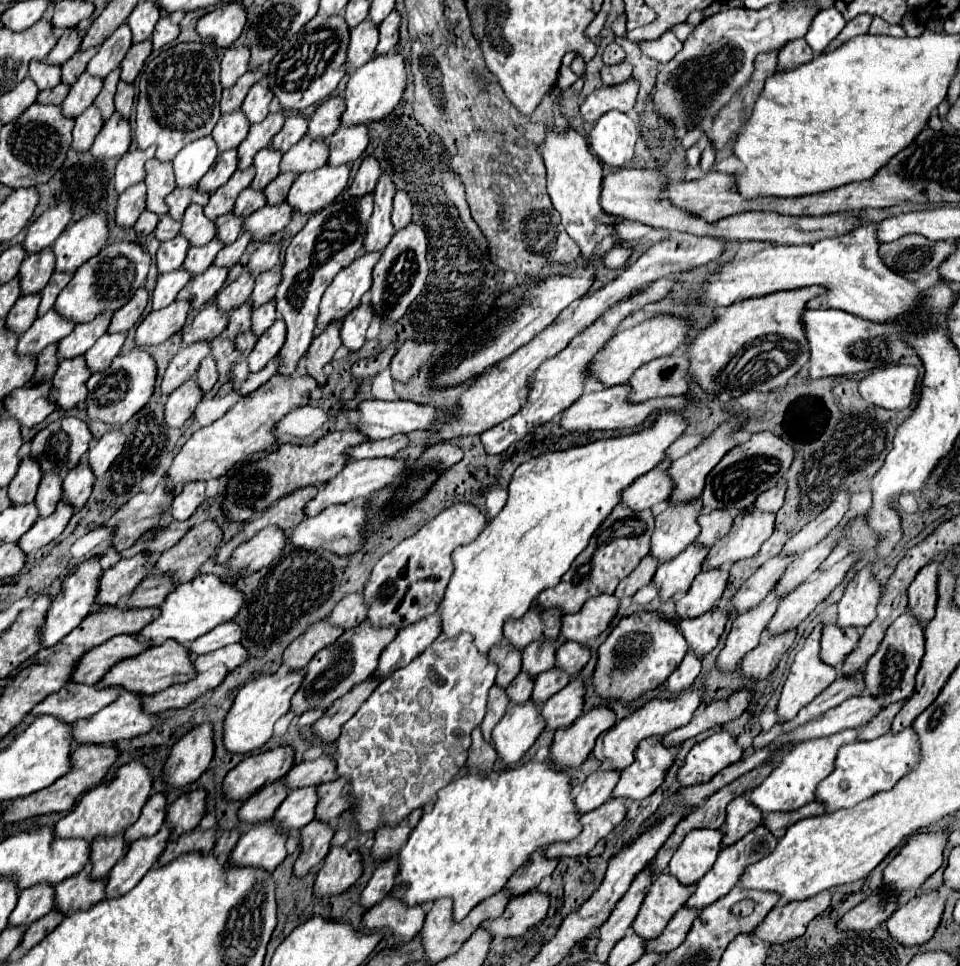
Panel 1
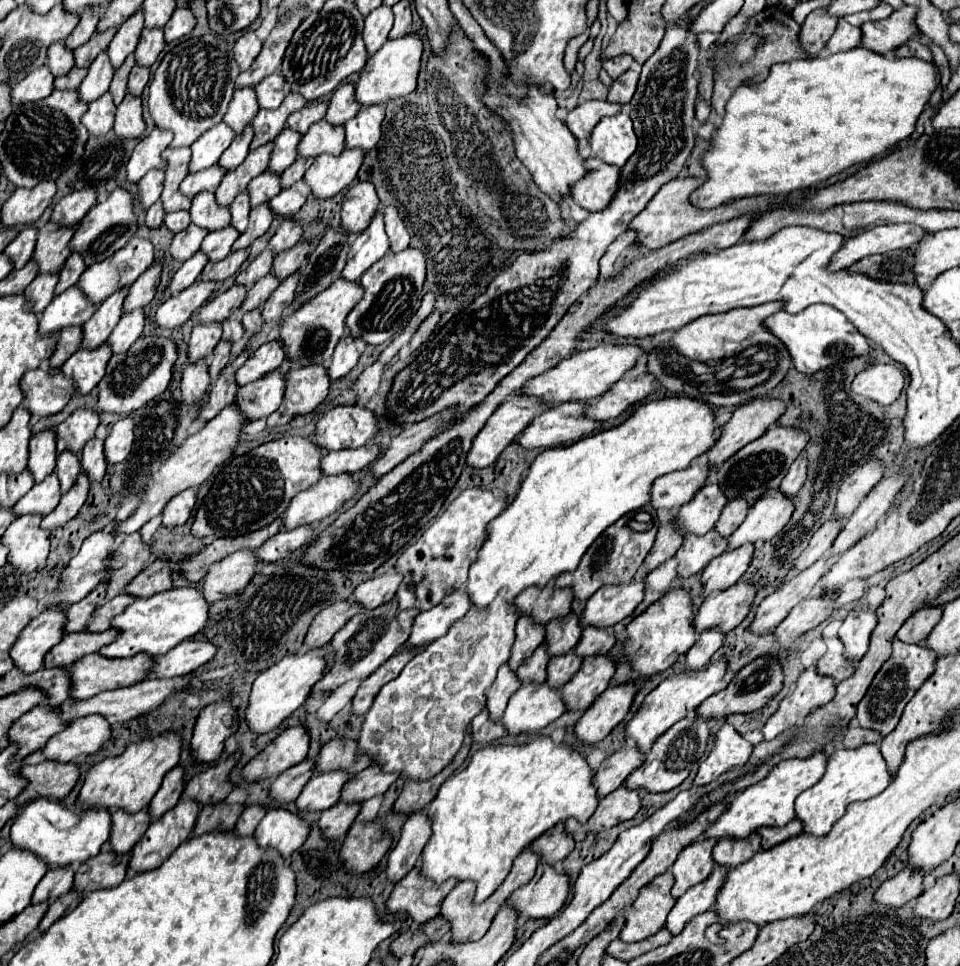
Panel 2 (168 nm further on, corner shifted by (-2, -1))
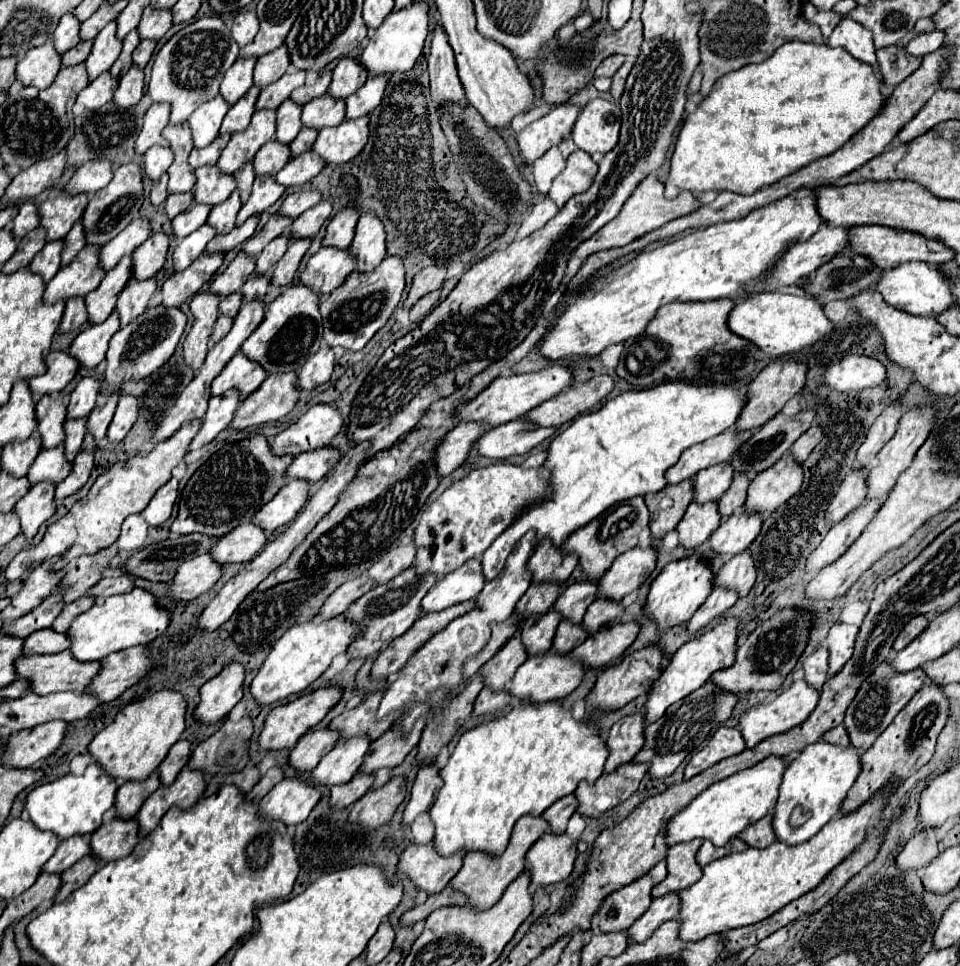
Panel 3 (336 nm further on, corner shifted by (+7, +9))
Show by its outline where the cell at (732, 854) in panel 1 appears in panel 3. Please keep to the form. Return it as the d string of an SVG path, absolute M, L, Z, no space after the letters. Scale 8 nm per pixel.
M671 891L663 897L653 899L651 907L629 927L629 935L633 941L645 941L653 931L657 931L665 921L675 919L681 911L681 891Z

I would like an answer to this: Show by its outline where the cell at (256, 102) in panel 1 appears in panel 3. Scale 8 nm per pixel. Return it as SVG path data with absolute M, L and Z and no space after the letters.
M285 45L281 49L275 49L273 53L259 57L257 65L255 65L255 75L253 75L253 85L259 89L265 89L267 85L275 83L279 77L283 77L283 73L289 69L291 61L287 55Z

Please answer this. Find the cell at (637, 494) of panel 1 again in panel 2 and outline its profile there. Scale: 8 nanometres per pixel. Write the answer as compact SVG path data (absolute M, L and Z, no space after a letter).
M702 457L700 461L694 461L682 471L658 477L652 485L652 507L682 507L696 495L698 489L702 489L702 485L706 485L710 473L712 467Z

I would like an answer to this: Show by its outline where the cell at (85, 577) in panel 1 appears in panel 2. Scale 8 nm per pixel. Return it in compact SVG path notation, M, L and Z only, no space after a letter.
M50 607L22 629L14 647L10 647L10 659L22 673L30 675L38 671L44 663L44 655L62 639L64 613L64 607Z

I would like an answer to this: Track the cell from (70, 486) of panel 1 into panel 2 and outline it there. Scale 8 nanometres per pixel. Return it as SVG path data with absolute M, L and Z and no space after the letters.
M90 439L82 449L82 471L88 473L90 479L102 481L106 473L106 457L104 457L104 439Z

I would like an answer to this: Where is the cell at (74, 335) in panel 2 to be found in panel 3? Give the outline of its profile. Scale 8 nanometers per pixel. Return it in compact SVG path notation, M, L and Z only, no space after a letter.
M67 301L65 311L63 311L63 319L59 325L59 333L69 333L73 329L79 329L85 321L87 321L87 313L85 313L85 301Z

